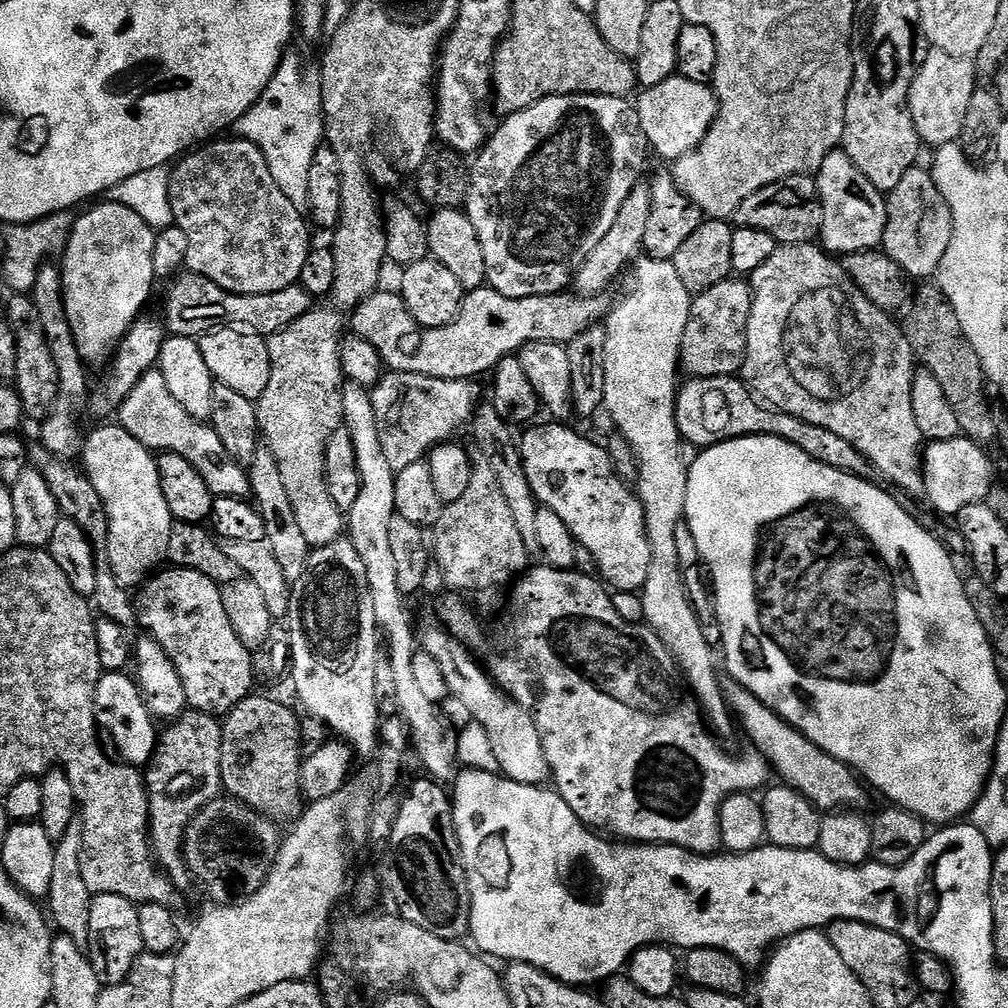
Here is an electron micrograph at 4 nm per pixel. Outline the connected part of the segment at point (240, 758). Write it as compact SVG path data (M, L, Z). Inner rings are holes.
M253 694L223 717L220 783L229 797L257 808L271 820L295 822L302 811L300 720L284 704Z

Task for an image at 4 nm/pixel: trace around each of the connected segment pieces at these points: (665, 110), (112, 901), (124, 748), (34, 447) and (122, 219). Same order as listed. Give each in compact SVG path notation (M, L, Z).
M679 74L666 78L666 82L658 86L643 89L639 94L635 120L639 135L646 144L648 139L649 146L667 162L674 162L697 148L718 111L716 95L707 83L699 84Z
M118 894L93 895L90 906L90 938L86 951L101 985L117 984L125 980L134 962L145 952L139 907L126 898L118 898Z
M109 672L101 675L96 687L96 722L99 731L107 737L110 744L110 739L112 739L112 744L116 747L117 752L115 755L123 763L133 766L147 765L153 749L156 748L158 728L152 725L154 718L131 675L124 672Z
M33 443L28 449L28 459L31 467L36 468L38 474L42 474L46 478L46 484L50 486L50 494L54 494L54 502L58 502L61 513L67 519L73 520L88 535L88 540L92 543L96 553L96 585L91 599L94 601L99 615L103 619L118 622L123 628L131 629L137 623L136 605L129 589L120 585L118 579L115 578L111 570L111 564L108 561L108 518L102 498L94 490L94 486L88 481L84 472L71 459L55 456L53 452L46 450L43 444Z
M96 202L89 212L75 217L68 243L63 249L64 305L66 318L70 318L70 330L78 346L78 354L89 365L103 365L120 345L120 340L132 328L132 324L145 311L152 296L152 284L157 283L154 274L154 242L156 232L134 210L121 204Z

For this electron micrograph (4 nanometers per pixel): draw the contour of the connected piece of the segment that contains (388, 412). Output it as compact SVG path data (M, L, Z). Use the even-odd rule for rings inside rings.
M385 371L384 377L370 391L374 406L374 422L378 422L378 442L382 444L382 451L390 470L401 472L406 470L406 466L421 463L437 444L451 441L455 437L452 435L459 428L467 429L481 403L480 388L476 384L479 383L475 379L443 380L427 377L422 373Z

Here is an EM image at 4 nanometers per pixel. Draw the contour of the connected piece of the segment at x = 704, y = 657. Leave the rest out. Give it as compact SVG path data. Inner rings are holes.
M637 259L631 265L632 277L628 280L628 293L617 304L611 305L603 321L606 330L606 390L603 411L608 412L609 418L616 423L615 431L624 436L633 448L637 460L638 476L634 488L644 511L646 538L650 546L650 566L640 596L644 611L643 623L668 647L677 666L680 667L680 674L684 677L691 695L695 696L696 703L700 706L703 719L710 725L713 733L721 734L720 732L730 731L732 724L734 728L734 720L729 715L730 709L724 698L722 680L716 677L716 660L712 657L713 645L708 643L702 630L697 609L692 609L692 604L688 601L688 592L684 589L685 573L678 562L678 542L674 542L676 526L684 520L689 469L687 463L683 464L680 461L682 437L676 425L676 376L678 377L680 364L682 334L686 334L686 322L690 318L694 296L686 290L686 286L682 286L682 278L678 278L678 270L674 270L671 260L643 259Z

